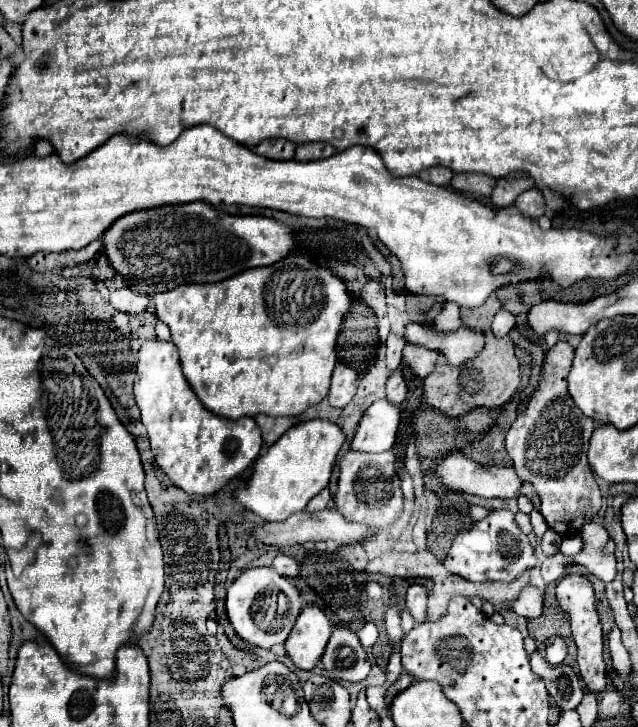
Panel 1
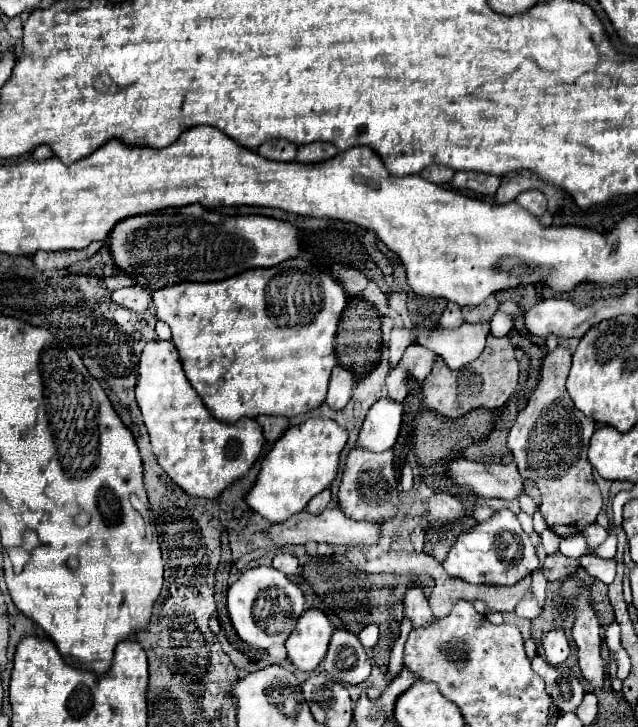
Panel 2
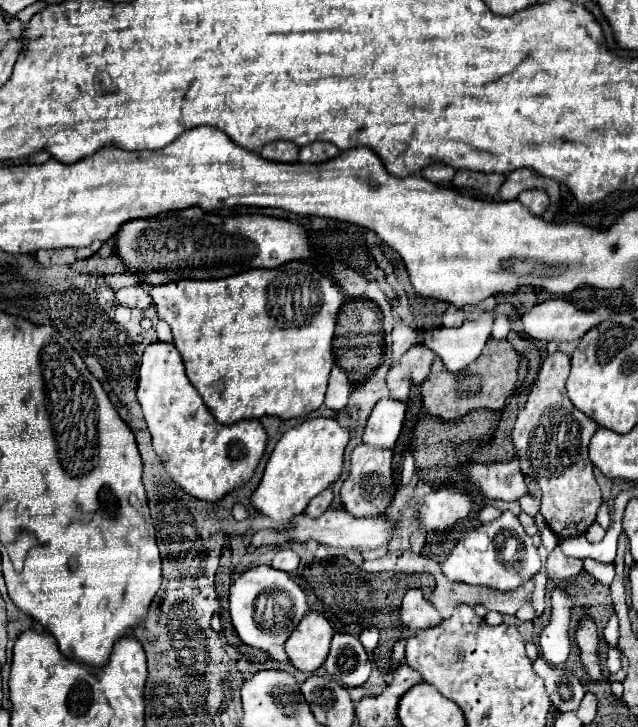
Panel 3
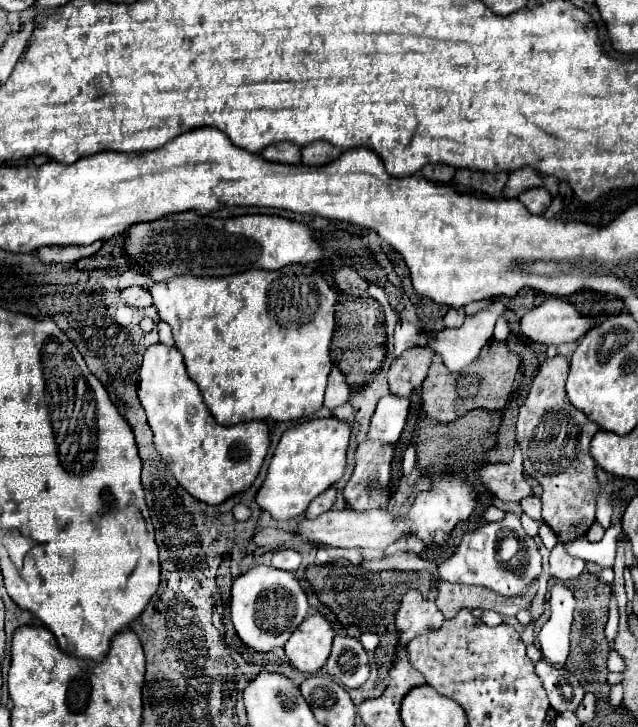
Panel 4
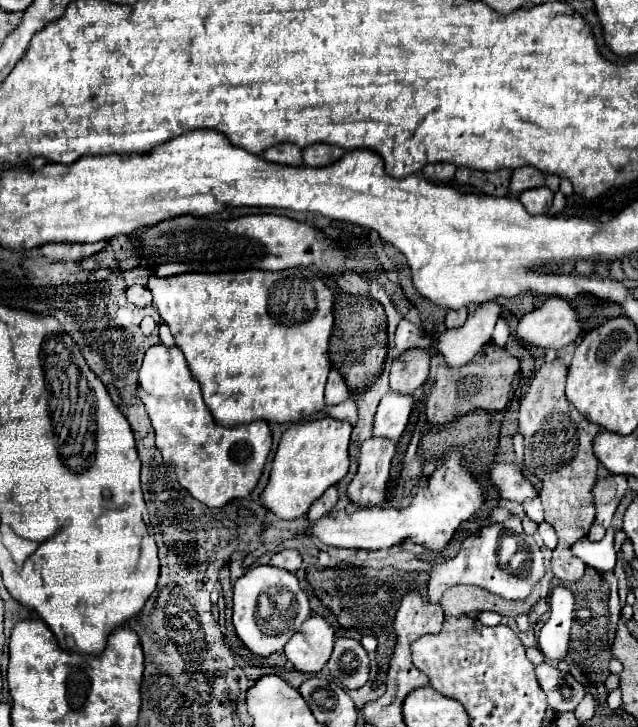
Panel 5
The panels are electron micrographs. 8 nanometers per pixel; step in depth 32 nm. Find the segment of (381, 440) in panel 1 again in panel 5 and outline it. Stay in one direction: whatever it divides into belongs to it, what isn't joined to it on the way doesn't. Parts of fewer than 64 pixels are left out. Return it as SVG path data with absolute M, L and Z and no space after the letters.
M396 392L386 394L380 400L374 416L372 438L386 438L396 442L406 428L412 404L414 404L414 396L404 396Z

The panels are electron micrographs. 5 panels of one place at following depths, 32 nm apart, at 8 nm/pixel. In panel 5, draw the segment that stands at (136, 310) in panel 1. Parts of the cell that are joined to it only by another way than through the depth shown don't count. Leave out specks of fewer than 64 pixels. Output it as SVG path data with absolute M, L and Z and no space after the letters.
M130 286L130 288L126 288L124 294L126 294L128 302L132 302L134 306L144 308L144 306L152 304L152 294L150 294L150 290L146 286Z

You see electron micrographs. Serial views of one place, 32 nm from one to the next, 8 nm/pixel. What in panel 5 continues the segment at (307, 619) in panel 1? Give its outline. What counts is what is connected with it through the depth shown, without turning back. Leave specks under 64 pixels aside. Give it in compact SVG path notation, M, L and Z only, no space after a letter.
M310 616L284 646L290 664L306 674L320 672L334 646L334 630L322 616Z

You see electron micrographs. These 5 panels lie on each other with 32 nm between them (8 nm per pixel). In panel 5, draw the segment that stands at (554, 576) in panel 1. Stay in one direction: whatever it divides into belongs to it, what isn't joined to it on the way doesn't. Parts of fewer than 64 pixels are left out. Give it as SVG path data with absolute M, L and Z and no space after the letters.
M556 358L548 364L542 364L542 368L536 372L536 376L532 378L532 384L526 392L526 396L520 402L520 416L518 416L518 430L524 436L524 466L528 468L530 474L534 474L536 478L540 478L542 482L542 492L540 492L540 500L544 506L544 520L556 530L558 534L558 546L552 550L552 572L558 580L566 582L574 582L580 580L586 564L570 554L570 546L584 538L594 522L594 496L592 496L592 488L596 486L596 468L598 468L598 460L592 454L592 440L594 436L600 432L600 426L592 424L590 420L586 420L584 416L580 416L580 412L576 412L576 408L568 402L566 394L564 394L564 386L566 386L566 374L568 374L568 366Z

